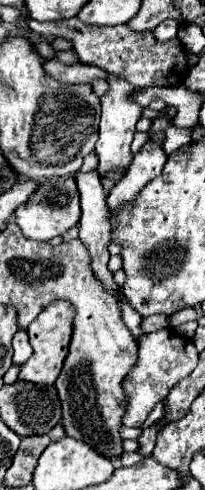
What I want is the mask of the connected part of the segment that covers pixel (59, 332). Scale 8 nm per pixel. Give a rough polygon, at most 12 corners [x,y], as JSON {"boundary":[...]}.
{"boundary":[[53,302],[27,328],[33,354],[19,380],[55,384],[73,308]]}

